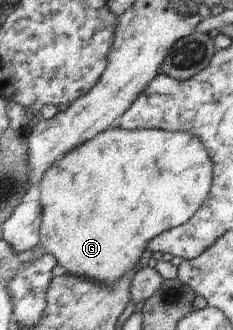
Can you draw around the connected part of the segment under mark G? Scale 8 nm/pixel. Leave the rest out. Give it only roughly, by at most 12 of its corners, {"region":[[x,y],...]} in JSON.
{"region":[[112,126],[39,182],[40,245],[112,284],[210,196],[192,133]]}

